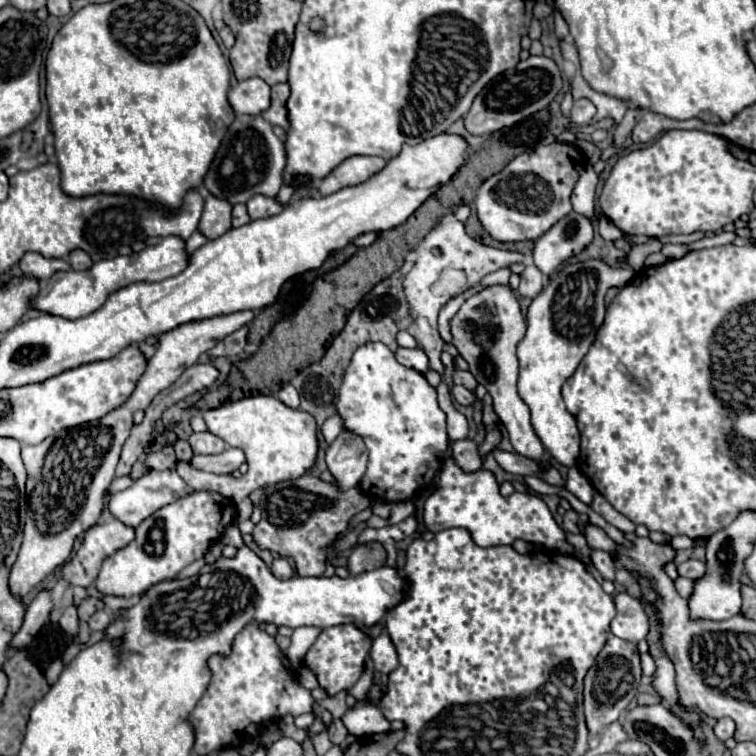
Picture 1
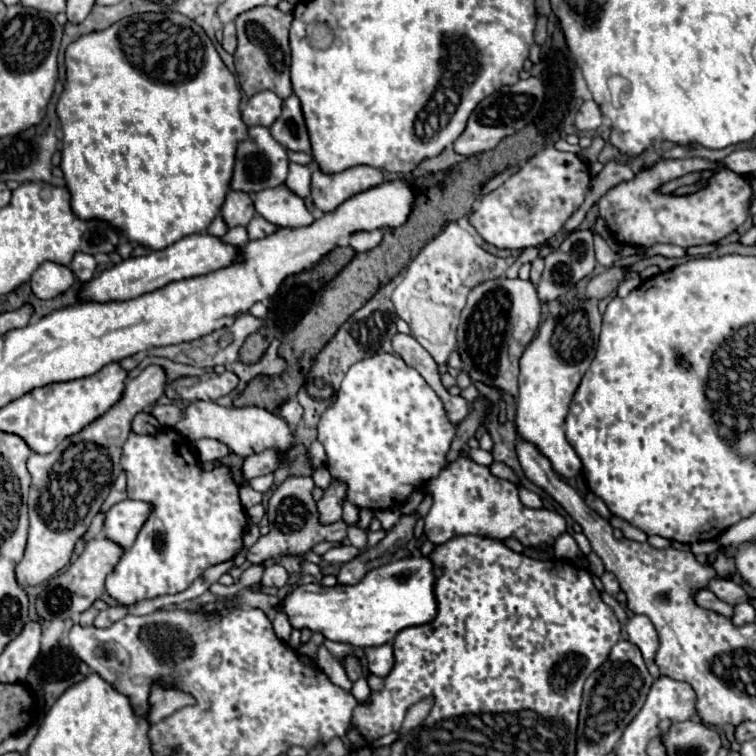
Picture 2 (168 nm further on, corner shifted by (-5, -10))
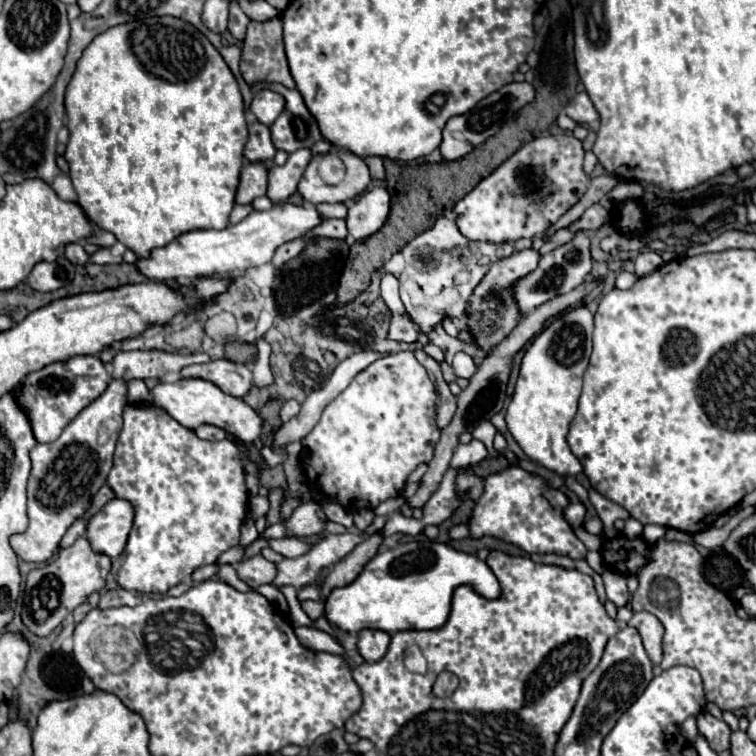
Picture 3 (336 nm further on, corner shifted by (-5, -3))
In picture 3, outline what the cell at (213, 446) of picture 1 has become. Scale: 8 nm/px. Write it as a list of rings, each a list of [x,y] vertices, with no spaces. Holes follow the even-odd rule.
[[[201,425],[199,429],[195,429],[195,433],[199,439],[205,439],[205,441],[221,441],[227,437],[225,431],[215,425]]]

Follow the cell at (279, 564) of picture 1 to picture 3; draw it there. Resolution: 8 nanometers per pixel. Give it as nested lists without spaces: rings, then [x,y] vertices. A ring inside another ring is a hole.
[[[263,555],[243,559],[235,569],[237,569],[239,579],[243,579],[251,587],[257,587],[263,583],[273,583],[273,579],[277,577],[277,565],[267,561]]]

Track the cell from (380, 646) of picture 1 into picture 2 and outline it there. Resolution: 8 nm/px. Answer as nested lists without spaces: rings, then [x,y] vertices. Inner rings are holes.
[[[391,644],[365,648],[365,658],[367,658],[369,672],[377,674],[381,678],[387,676],[393,668],[393,648],[391,648]]]

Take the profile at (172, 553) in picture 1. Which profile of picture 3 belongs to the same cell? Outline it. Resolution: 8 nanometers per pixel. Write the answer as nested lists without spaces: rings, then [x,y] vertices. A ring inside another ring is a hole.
[[[127,405],[125,415],[123,415],[123,431],[119,435],[117,441],[117,449],[115,449],[115,457],[113,457],[113,469],[109,473],[109,485],[115,491],[117,497],[127,499],[133,503],[135,507],[135,521],[133,521],[133,529],[129,533],[129,541],[125,551],[113,559],[113,567],[111,573],[115,577],[115,581],[119,583],[119,587],[129,589],[129,591],[139,591],[139,593],[167,593],[171,587],[189,581],[191,573],[203,565],[211,565],[219,559],[219,555],[223,551],[227,551],[233,545],[239,545],[239,529],[243,525],[245,513],[247,513],[247,485],[245,485],[245,473],[243,473],[243,459],[241,459],[241,451],[237,449],[237,445],[229,439],[223,441],[201,441],[199,437],[195,437],[195,431],[179,425],[173,417],[169,417],[169,413],[165,409],[159,409],[157,405]]]

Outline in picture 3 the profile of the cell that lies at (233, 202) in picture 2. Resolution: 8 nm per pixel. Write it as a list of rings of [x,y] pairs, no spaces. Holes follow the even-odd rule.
[[[249,161],[243,163],[235,195],[237,205],[249,205],[255,197],[267,193],[267,169],[269,165],[251,165]]]

